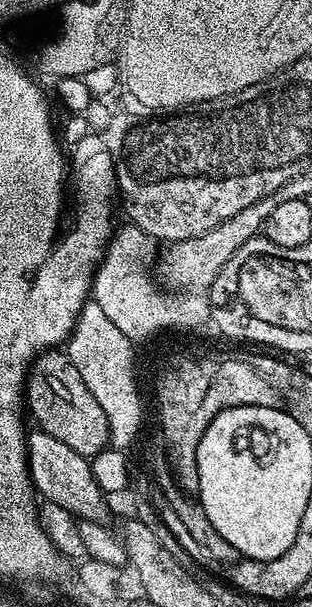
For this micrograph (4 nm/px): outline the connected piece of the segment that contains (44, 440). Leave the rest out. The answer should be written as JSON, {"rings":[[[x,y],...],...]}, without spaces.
{"rings":[[[34,429],[28,435],[29,475],[33,481],[34,491],[42,499],[54,502],[61,510],[74,514],[74,519],[82,522],[105,522],[108,519],[109,506],[107,496],[95,484],[93,473],[89,467],[90,459],[79,456],[79,452],[67,448],[60,440],[55,440],[46,430]]]}

